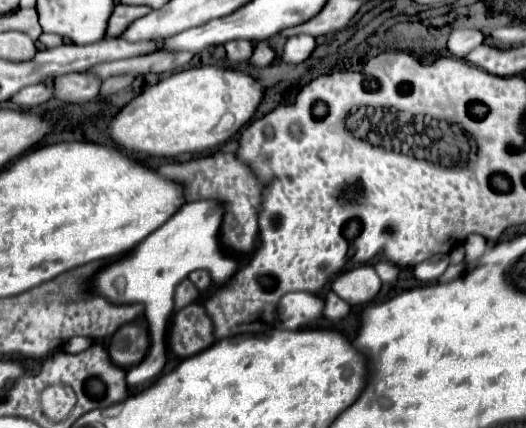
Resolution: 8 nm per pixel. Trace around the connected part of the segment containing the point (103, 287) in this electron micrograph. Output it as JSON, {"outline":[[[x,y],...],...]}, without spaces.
{"outline":[[[190,202],[180,210],[180,214],[172,216],[164,226],[144,238],[132,252],[128,252],[112,266],[100,270],[92,280],[92,290],[96,290],[96,294],[104,296],[112,304],[142,302],[146,306],[144,316],[150,330],[150,350],[146,358],[140,364],[132,366],[126,374],[126,380],[132,388],[150,386],[160,376],[166,364],[166,330],[174,310],[174,288],[194,270],[208,270],[216,286],[224,286],[224,282],[228,282],[228,278],[236,274],[238,262],[220,250],[218,232],[222,218],[224,206],[216,206],[216,202]]]}

